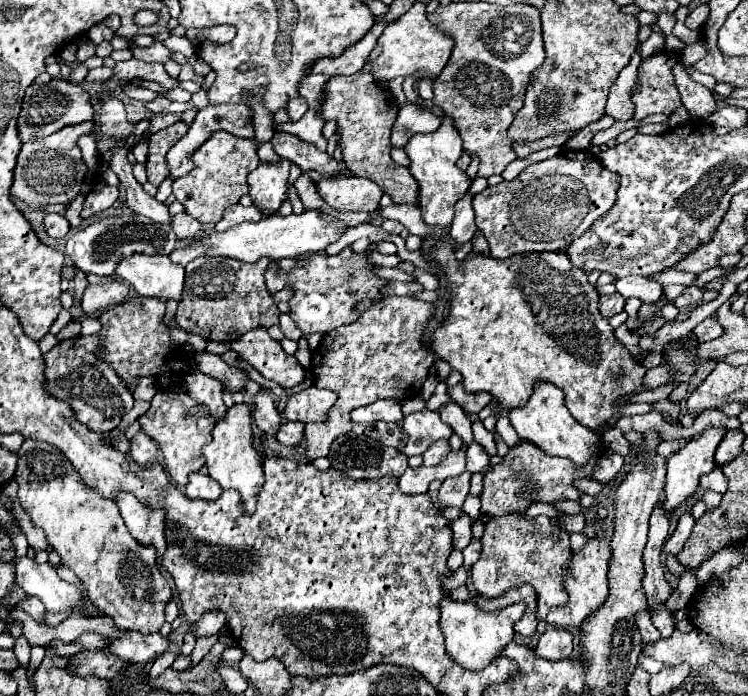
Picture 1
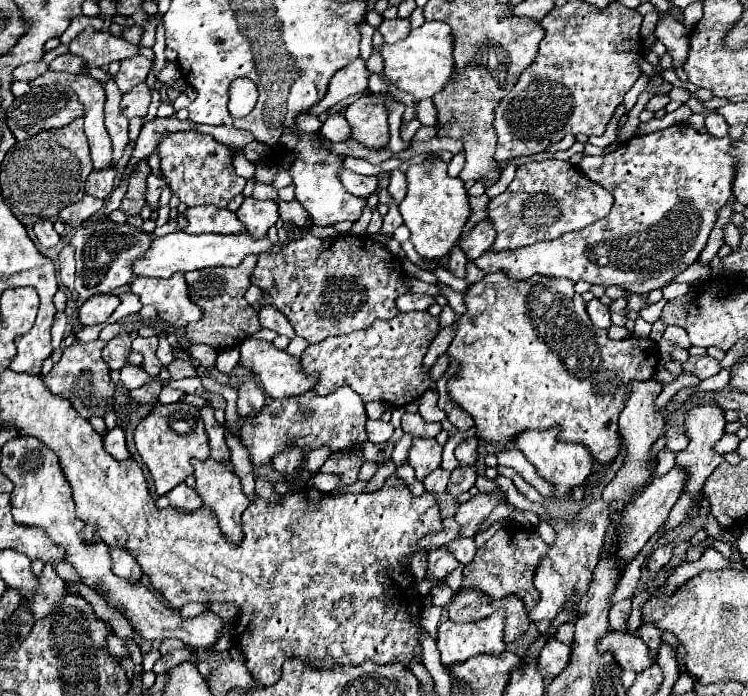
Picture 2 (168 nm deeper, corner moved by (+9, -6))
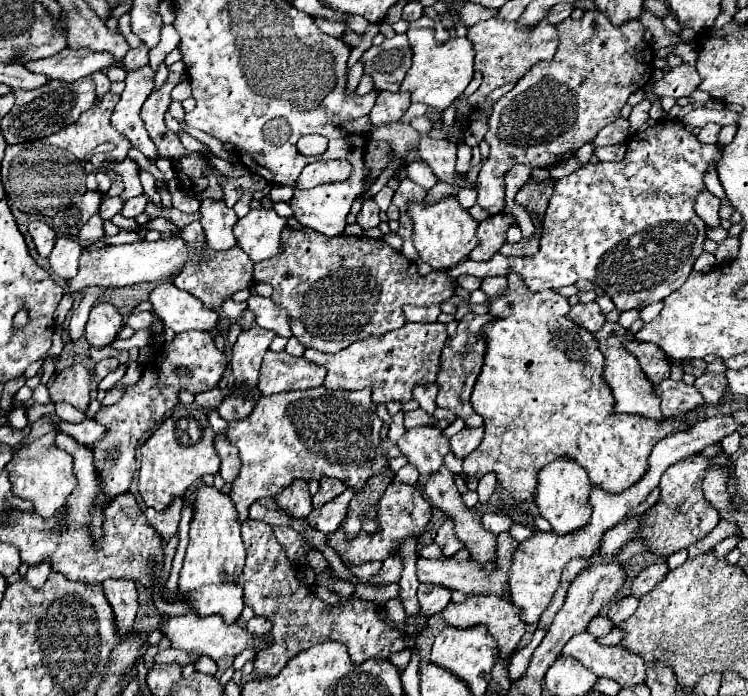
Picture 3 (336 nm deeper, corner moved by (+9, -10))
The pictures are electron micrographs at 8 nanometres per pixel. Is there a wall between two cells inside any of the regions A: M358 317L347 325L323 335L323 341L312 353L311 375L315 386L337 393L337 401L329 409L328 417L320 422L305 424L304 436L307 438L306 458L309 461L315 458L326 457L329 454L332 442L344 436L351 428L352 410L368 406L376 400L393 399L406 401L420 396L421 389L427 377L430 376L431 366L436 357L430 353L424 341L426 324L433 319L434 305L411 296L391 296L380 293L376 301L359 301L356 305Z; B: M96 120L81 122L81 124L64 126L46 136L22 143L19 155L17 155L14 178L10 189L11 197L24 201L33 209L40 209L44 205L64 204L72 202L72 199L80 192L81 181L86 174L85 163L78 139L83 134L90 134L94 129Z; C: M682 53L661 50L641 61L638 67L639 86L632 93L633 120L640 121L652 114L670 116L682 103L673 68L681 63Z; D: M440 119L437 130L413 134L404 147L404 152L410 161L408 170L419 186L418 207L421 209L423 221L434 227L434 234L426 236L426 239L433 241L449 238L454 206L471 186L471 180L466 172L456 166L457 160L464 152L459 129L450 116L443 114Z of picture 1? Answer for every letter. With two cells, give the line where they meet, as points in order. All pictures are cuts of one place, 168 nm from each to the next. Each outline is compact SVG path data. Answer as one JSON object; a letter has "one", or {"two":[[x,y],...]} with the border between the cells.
{"A":"one","B":"one","C":"one","D":"one"}

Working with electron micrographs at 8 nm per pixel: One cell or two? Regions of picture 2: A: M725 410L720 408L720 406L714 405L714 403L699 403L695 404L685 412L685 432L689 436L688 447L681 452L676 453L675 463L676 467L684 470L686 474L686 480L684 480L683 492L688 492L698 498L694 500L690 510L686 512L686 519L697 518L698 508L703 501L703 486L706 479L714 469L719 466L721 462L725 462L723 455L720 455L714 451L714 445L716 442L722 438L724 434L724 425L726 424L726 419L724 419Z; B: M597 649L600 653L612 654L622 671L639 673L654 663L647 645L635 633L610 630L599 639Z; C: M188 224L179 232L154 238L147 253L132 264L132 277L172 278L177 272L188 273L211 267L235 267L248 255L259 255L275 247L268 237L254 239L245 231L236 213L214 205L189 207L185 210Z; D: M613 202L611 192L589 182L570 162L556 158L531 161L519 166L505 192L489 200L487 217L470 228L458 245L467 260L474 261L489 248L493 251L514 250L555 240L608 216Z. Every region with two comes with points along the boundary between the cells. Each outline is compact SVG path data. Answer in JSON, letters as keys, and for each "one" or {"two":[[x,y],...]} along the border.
{"A":"one","B":"one","C":{"two":[[184,230],[197,234],[206,232],[232,234],[245,231]]},"D":{"two":[[486,217],[492,223],[496,232],[490,247]]}}

